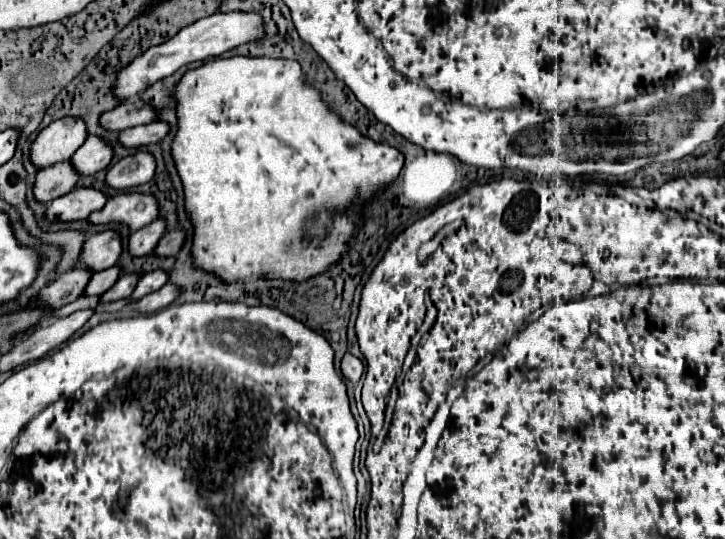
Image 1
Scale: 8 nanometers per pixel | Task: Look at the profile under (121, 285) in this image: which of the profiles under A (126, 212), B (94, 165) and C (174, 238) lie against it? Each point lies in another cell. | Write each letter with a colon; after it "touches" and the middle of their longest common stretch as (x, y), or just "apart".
A: apart
B: apart
C: apart

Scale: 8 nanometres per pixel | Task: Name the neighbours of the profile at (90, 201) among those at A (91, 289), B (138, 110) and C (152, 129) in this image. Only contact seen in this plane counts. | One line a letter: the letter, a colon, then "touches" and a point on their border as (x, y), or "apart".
A: apart
B: apart
C: apart

